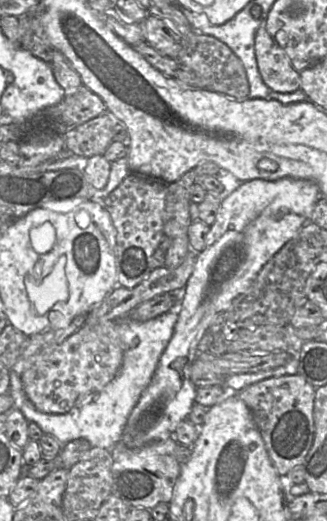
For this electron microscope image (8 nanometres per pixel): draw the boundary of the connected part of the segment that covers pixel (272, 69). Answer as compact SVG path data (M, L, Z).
M262 21L255 36L255 55L264 83L274 92L291 93L300 88L300 72L296 71L283 49L266 30Z

